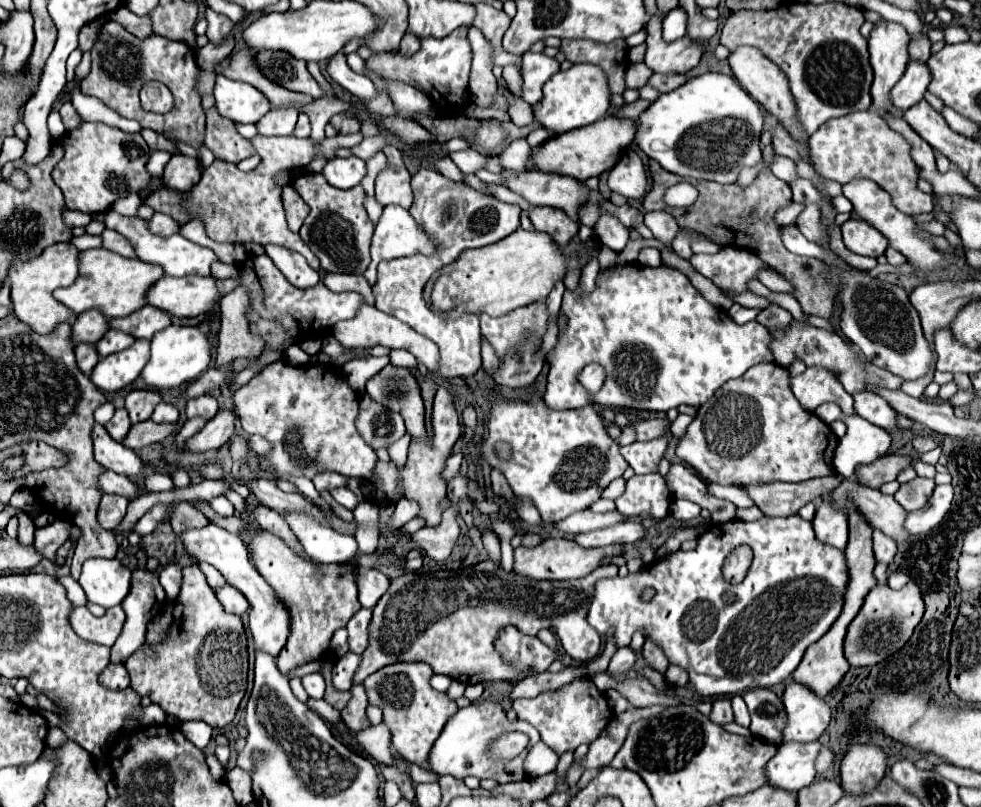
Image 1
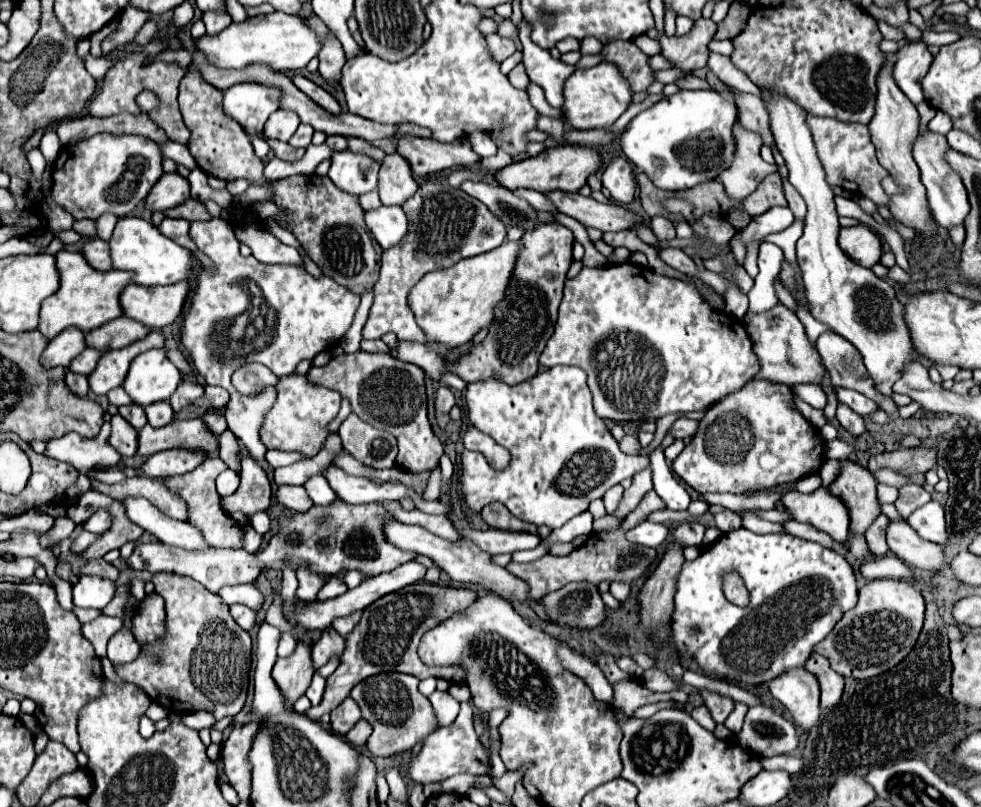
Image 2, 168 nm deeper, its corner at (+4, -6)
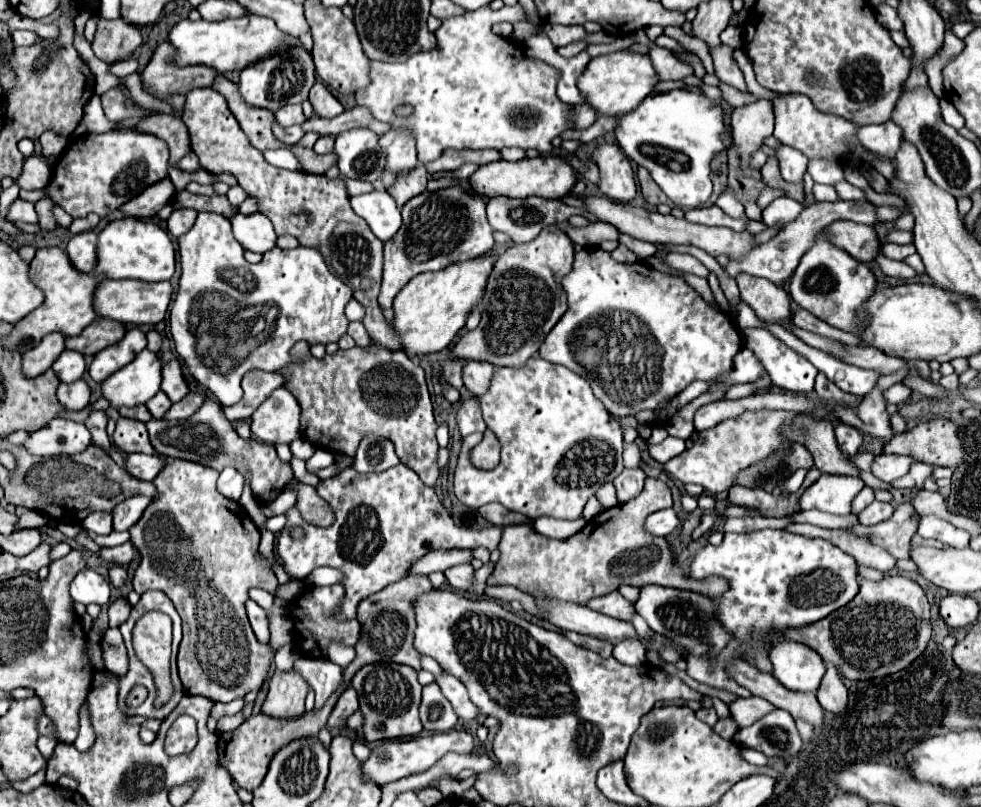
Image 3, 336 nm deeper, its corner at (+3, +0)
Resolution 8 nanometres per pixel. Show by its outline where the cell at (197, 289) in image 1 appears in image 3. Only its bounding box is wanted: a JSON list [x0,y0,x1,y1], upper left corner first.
[93,280,173,324]

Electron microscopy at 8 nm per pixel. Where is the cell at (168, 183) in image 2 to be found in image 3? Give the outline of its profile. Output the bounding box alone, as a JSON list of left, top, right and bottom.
[119,178,175,218]

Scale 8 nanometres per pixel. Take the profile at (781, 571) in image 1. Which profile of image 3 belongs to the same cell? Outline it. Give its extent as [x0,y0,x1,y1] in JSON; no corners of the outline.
[691,530,859,646]

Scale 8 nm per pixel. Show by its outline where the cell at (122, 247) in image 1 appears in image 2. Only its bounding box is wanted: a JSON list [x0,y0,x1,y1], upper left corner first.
[82,238,112,272]

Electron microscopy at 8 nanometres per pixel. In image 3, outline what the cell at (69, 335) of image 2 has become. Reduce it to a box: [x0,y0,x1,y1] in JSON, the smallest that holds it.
[21,332,65,378]

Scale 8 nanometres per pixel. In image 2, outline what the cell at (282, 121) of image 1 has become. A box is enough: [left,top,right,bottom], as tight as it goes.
[264,110,300,140]

